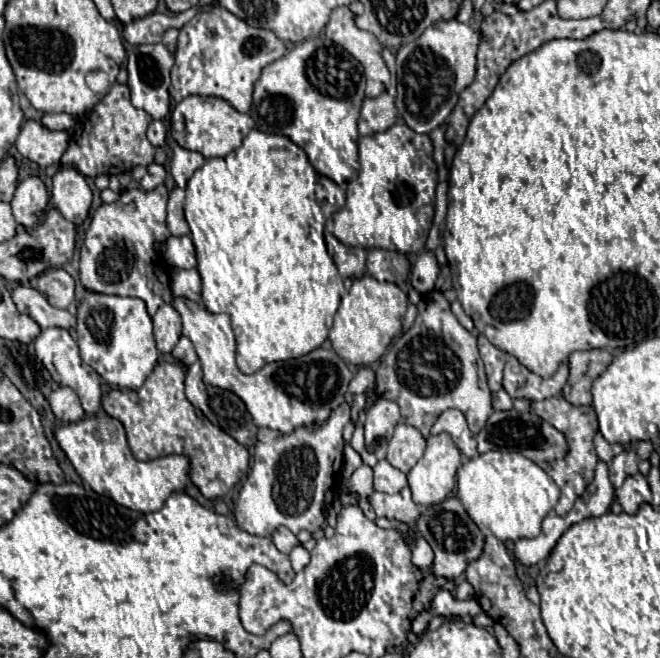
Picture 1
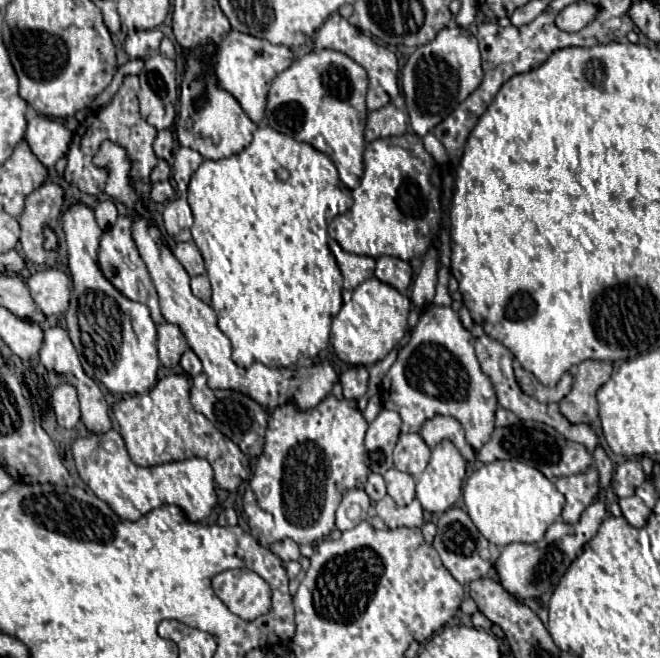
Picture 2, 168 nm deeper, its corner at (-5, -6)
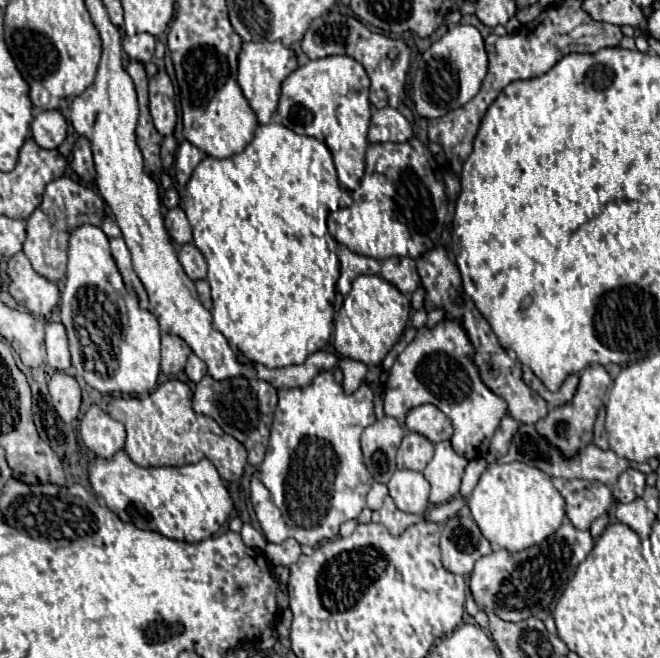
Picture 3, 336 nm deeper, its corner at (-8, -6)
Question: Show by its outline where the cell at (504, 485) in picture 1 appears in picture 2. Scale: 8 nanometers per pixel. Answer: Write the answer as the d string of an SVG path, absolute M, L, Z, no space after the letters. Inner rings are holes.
M517 460L481 464L467 478L463 498L477 530L497 546L513 542L539 542L555 518L561 516L565 504L565 496L553 482L549 482L537 468Z

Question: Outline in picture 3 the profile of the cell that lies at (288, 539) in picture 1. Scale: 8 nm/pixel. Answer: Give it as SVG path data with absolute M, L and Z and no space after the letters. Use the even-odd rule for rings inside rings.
M288 538L282 544L268 544L266 546L266 556L274 566L290 566L292 562L298 560L300 556L300 544L294 538Z

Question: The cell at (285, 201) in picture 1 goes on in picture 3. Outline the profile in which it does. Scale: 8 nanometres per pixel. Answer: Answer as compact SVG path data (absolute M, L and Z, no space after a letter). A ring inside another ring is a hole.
M260 124L256 128L254 140L244 148L244 152L230 156L230 158L212 158L206 156L192 172L190 182L186 184L186 194L182 198L182 208L188 216L188 222L192 226L192 234L194 234L194 244L196 248L204 254L206 262L208 262L208 284L212 290L212 318L214 318L214 328L220 330L226 340L234 346L238 346L238 350L252 362L264 364L266 368L282 368L282 366L290 366L290 364L300 364L304 362L312 352L320 350L332 334L332 318L334 318L334 296L336 296L336 278L340 276L340 264L338 264L338 256L336 252L330 250L328 241L336 241L328 233L327 218L328 215L343 207L348 207L353 200L349 191L343 189L337 178L334 162L332 162L332 154L330 150L322 144L322 142L312 138L312 136L300 136L296 132L292 132L290 128L282 126L282 124Z

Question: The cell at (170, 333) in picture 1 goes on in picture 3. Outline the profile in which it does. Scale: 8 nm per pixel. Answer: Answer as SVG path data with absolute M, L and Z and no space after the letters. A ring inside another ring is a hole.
M162 334L162 372L172 378L186 366L186 358L190 354L190 346L174 336L174 334Z

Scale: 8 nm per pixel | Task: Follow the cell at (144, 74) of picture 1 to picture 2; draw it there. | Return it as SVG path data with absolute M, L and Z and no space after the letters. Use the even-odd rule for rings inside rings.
M153 54L145 60L145 68L139 74L139 106L145 122L157 130L171 128L175 120L177 102L177 66L175 60L161 54Z

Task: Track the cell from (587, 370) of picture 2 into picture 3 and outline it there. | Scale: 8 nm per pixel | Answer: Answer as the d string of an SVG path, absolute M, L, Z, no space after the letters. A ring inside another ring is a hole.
M592 364L586 370L582 370L580 374L580 386L574 394L574 398L558 408L552 408L544 418L540 418L536 422L536 430L540 436L544 436L548 440L550 446L558 448L566 458L572 458L574 454L578 454L582 448L586 448L592 442L592 428L594 428L594 420L598 414L598 408L604 402L604 396L608 392L608 386L612 384L608 372L604 370L604 366L600 364Z

